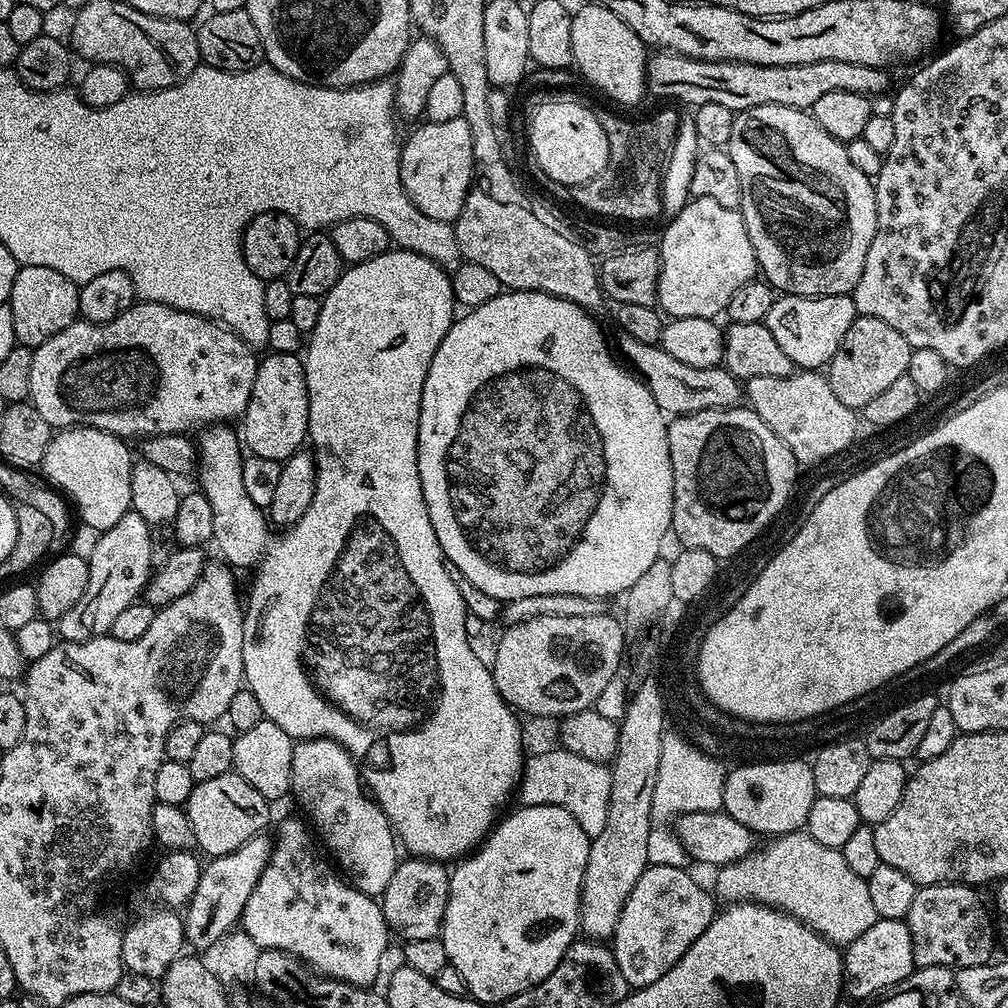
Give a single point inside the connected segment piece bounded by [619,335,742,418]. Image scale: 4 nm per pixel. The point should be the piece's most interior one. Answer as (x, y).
(679, 389)

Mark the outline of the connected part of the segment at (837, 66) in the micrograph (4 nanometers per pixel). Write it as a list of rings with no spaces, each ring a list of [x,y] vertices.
[[[657,51],[648,62],[648,92],[669,96],[684,104],[695,106],[706,102],[722,102],[731,112],[745,112],[754,106],[790,106],[811,110],[818,98],[834,90],[877,98],[888,88],[887,67],[862,66],[859,62],[810,62],[794,66],[758,66],[695,60],[677,52]]]

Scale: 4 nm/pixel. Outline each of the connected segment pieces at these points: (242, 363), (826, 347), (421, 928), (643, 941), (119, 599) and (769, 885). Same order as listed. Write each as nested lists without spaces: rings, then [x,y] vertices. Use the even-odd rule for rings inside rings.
[[[137,302],[110,322],[91,324],[89,320],[80,318],[75,324],[66,326],[66,330],[54,334],[54,338],[42,342],[42,346],[38,346],[32,353],[28,400],[38,410],[38,414],[42,414],[42,418],[46,418],[46,422],[56,430],[78,427],[97,428],[121,438],[188,434],[191,433],[191,428],[200,430],[213,424],[236,422],[243,417],[246,406],[250,402],[250,390],[254,390],[254,374],[257,363],[258,356],[254,349],[241,336],[225,328],[223,324],[218,324],[214,320],[207,320],[205,316],[199,316],[193,312],[183,312],[177,308],[171,308],[165,304]]]
[[[781,295],[770,306],[767,326],[770,334],[782,346],[786,360],[800,370],[823,369],[834,358],[834,350],[842,346],[846,330],[856,321],[858,313],[851,295],[846,296],[789,296]]]
[[[431,858],[407,859],[399,861],[386,890],[379,897],[389,933],[396,935],[397,932],[404,942],[418,938],[437,938],[446,918],[446,902],[450,894],[449,869],[441,861]]]
[[[649,864],[642,878],[638,878],[634,890],[630,890],[626,906],[622,906],[616,932],[610,938],[610,947],[616,955],[622,978],[626,978],[626,982],[633,989],[645,988],[650,986],[650,982],[658,982],[658,978],[662,978],[662,974],[666,974],[666,970],[670,970],[670,966],[678,963],[682,954],[690,950],[690,946],[708,929],[717,914],[718,904],[713,893],[709,889],[708,893],[688,871],[687,867]]]
[[[128,511],[110,526],[110,530],[95,537],[92,553],[87,553],[90,578],[86,582],[86,594],[74,602],[74,610],[66,610],[58,622],[58,636],[61,641],[86,642],[111,633],[118,613],[126,606],[137,603],[148,585],[148,578],[154,571],[152,564],[153,529],[138,513]]]
[[[807,830],[788,832],[785,836],[777,836],[769,839],[765,844],[768,844],[765,848],[763,845],[759,850],[753,852],[752,855],[742,858],[733,864],[725,864],[719,871],[717,871],[720,873],[716,876],[716,888],[714,887],[714,892],[721,901],[724,899],[724,902],[727,902],[728,904],[767,904],[769,908],[778,908],[781,912],[794,917],[795,920],[801,920],[807,928],[814,929],[819,936],[824,936],[831,942],[831,944],[837,946],[846,946],[850,942],[854,942],[854,938],[858,938],[861,934],[866,934],[866,930],[870,930],[870,926],[874,926],[874,922],[878,917],[870,899],[868,882],[862,878],[858,878],[858,874],[854,874],[854,870],[850,870],[850,866],[846,866],[846,858],[842,858],[842,854],[838,848],[822,846],[822,842],[814,842],[814,838]]]

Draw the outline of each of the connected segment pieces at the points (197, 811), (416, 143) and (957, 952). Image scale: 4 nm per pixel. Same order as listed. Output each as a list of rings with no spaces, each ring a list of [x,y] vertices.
[[[235,770],[226,774],[218,774],[218,778],[201,780],[194,786],[186,805],[190,818],[190,826],[194,830],[195,847],[211,858],[230,854],[242,846],[242,842],[250,842],[250,838],[261,835],[268,824],[268,808],[270,801],[246,778],[242,778]]]
[[[462,118],[450,122],[424,122],[416,127],[420,126],[409,134],[408,140],[406,136],[400,149],[402,186],[410,202],[414,202],[426,218],[455,222],[472,184],[474,142],[470,126]]]
[[[926,884],[917,887],[914,902],[906,917],[910,930],[910,942],[914,946],[914,962],[916,968],[934,968],[941,970],[950,968],[959,970],[970,966],[982,966],[993,959],[992,951],[998,948],[998,932],[994,927],[990,908],[980,901],[980,896],[971,884]]]

